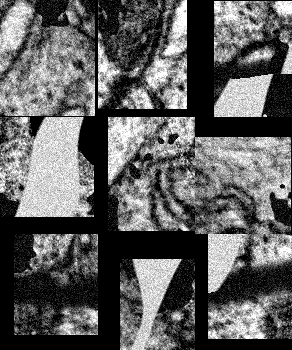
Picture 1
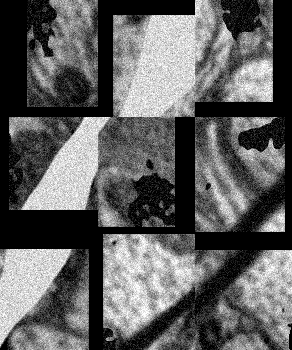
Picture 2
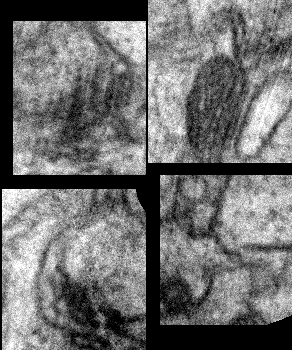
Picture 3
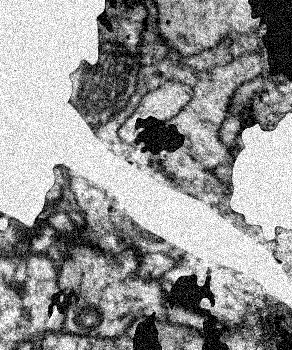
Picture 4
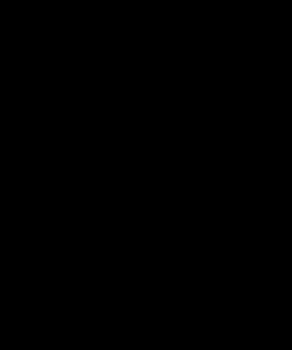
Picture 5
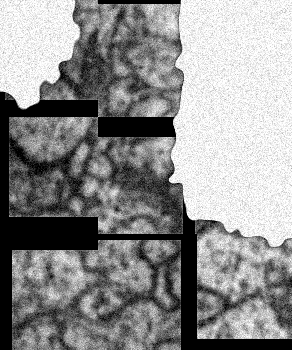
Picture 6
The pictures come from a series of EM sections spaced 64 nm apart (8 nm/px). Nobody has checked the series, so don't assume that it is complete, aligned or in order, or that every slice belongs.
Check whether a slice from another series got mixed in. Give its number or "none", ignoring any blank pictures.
2

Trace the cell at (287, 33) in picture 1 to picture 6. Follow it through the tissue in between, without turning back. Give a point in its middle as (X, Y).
(158, 247)

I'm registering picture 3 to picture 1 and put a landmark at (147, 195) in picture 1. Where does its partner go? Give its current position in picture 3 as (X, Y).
(32, 261)

